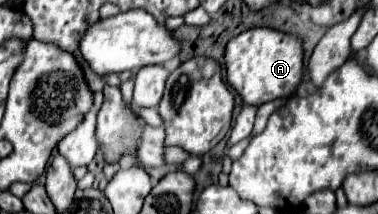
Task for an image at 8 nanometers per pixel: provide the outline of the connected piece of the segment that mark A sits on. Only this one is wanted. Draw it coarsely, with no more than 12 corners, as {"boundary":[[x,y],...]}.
{"boundary":[[252,28],[226,46],[226,80],[244,104],[294,96],[298,36]]}

